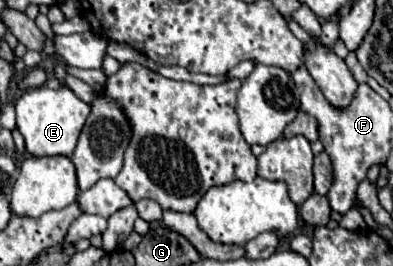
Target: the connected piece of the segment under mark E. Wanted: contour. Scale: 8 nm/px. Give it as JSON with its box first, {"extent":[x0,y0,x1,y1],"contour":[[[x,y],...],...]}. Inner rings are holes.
{"extent":[16,86,90,156],"contour":[[[46,86],[30,88],[16,98],[16,128],[24,136],[26,150],[32,156],[70,156],[88,114],[90,106],[66,86],[58,90]]]}

